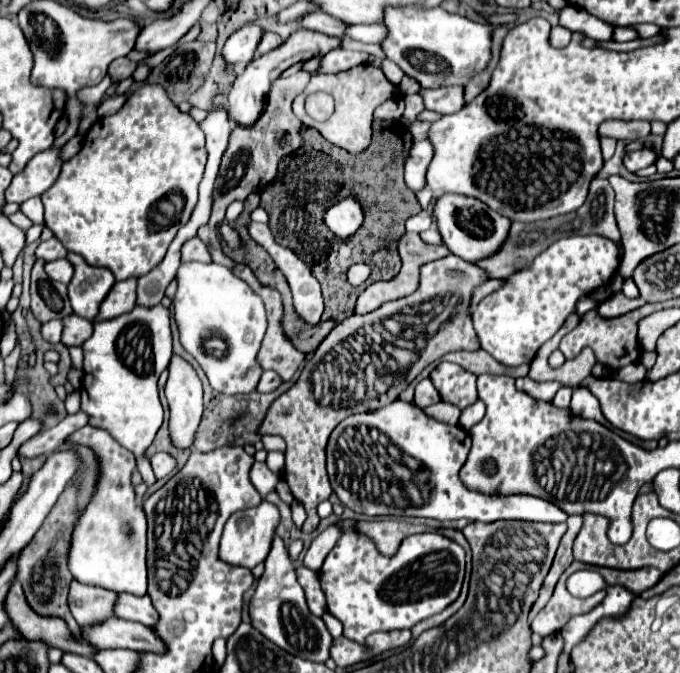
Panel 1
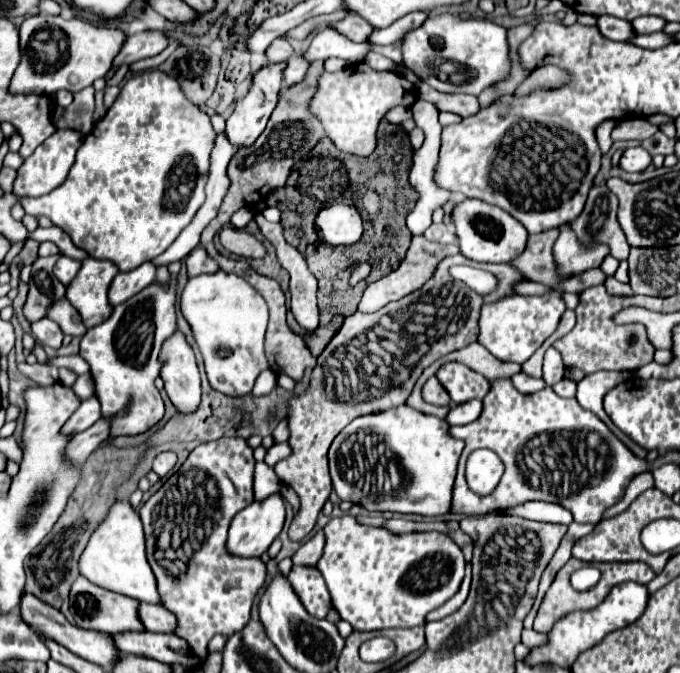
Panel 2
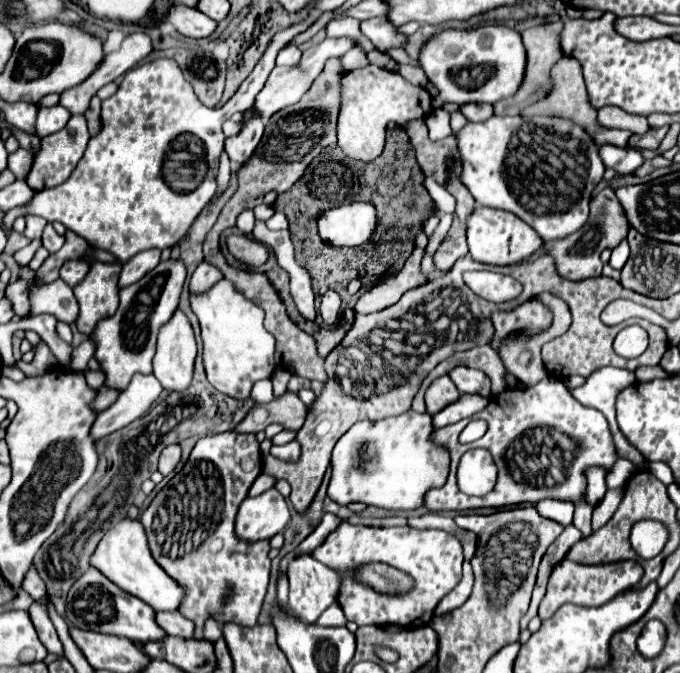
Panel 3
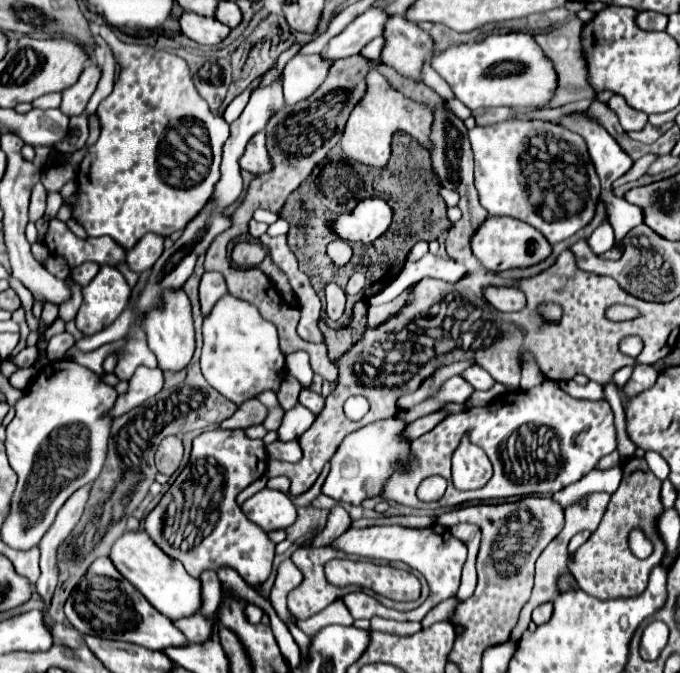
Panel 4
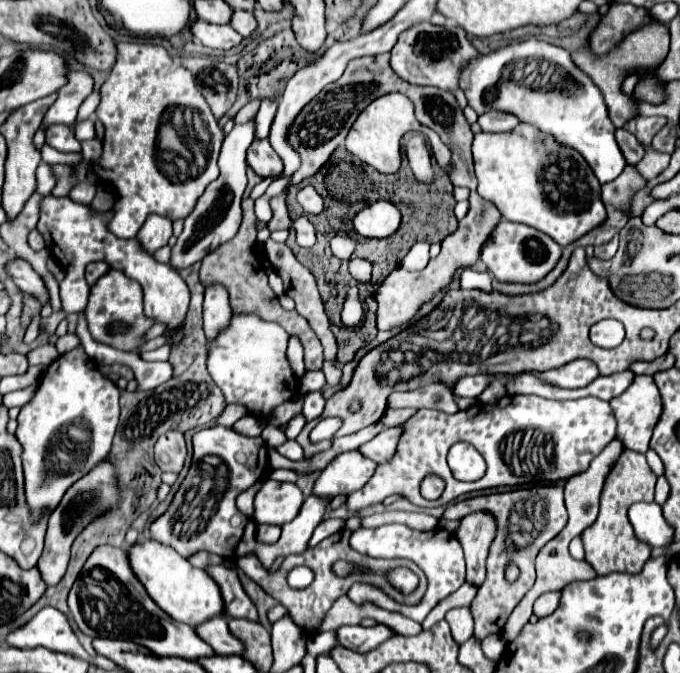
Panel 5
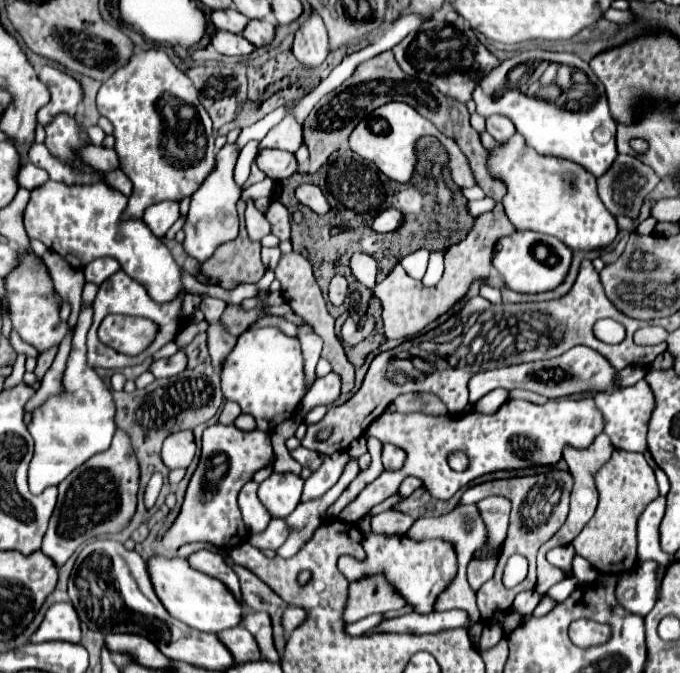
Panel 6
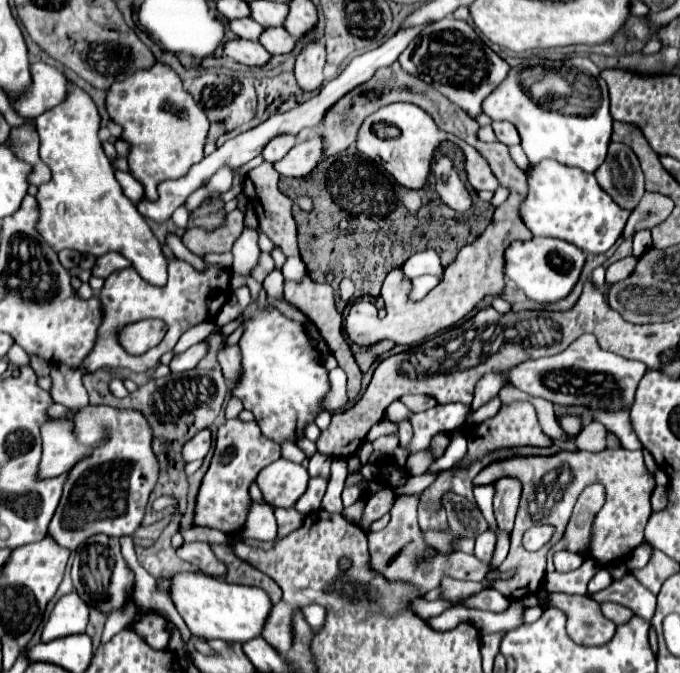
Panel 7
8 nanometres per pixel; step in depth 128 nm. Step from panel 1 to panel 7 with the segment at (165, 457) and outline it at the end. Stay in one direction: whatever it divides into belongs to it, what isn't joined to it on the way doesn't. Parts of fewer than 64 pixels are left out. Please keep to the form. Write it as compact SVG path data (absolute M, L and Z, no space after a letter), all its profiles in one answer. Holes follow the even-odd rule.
M206 428L206 430L200 430L190 442L184 444L182 456L186 462L202 460L210 450L212 450L212 432Z

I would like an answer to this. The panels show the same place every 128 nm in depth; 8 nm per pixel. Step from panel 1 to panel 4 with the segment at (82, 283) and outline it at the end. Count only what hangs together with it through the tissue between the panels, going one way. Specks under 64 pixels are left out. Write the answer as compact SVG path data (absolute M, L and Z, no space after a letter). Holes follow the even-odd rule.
M102 266L96 278L84 286L84 302L76 314L76 326L90 336L110 326L128 306L132 288L114 266Z

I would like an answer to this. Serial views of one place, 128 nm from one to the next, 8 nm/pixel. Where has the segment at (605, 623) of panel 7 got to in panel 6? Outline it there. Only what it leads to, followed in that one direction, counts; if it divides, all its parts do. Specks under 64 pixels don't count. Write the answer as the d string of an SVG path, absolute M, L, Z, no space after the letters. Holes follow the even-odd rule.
M576 620L570 624L570 640L580 648L604 644L610 636L612 628L608 624L598 624L592 620Z

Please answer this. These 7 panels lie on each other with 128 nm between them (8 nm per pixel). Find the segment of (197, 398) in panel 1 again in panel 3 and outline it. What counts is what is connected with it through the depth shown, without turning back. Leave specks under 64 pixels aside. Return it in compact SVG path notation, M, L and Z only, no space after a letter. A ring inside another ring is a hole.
M176 308L168 324L160 326L156 356L154 356L154 376L166 390L186 390L192 380L196 358L196 338L190 320L184 312Z

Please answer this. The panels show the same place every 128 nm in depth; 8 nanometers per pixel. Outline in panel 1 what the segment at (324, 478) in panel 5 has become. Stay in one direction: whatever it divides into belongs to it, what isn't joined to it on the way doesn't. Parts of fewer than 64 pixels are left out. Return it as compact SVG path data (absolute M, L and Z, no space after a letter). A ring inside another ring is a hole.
M396 400L380 410L364 412L364 414L352 414L350 418L342 420L326 448L326 464L328 464L328 476L334 494L340 498L340 502L354 512L366 514L366 516L424 516L424 518L436 518L436 520L478 520L478 522L496 522L496 520L528 520L528 522L566 522L568 514L560 510L558 506L536 498L536 496L484 496L480 492L468 490L460 478L458 470L466 462L470 450L470 436L460 426L450 426L444 422L434 420L432 416L424 414L418 406ZM378 434L384 434L400 452L412 456L416 462L420 462L428 470L428 496L424 498L424 506L412 506L404 504L402 498L396 492L396 484L392 484L392 478L388 480L374 480L374 474L388 472L390 466L382 460L382 452L378 450Z

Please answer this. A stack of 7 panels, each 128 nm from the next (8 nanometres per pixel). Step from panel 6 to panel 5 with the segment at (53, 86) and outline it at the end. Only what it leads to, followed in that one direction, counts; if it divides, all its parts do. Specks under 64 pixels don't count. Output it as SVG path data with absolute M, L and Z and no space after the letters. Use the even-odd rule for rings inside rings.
M68 72L66 78L68 78L68 82L58 90L56 102L48 108L48 112L46 112L46 116L42 120L42 126L34 134L36 148L42 148L44 138L46 138L44 128L48 128L48 124L72 126L74 120L76 120L80 104L92 92L94 82L92 82L92 76L88 76L88 72Z

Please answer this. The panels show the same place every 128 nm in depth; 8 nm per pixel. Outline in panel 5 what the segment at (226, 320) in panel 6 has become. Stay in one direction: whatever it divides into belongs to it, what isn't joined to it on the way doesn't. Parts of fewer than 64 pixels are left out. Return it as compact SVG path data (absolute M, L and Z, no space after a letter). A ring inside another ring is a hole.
M244 198L242 200L242 210L244 210L244 220L240 226L240 232L234 236L234 240L230 240L228 244L222 244L218 250L214 250L212 254L208 254L202 260L202 268L200 268L200 282L204 286L208 284L222 284L228 294L230 294L230 306L234 314L256 314L260 316L260 320L266 322L276 322L280 324L288 334L296 334L302 344L304 344L304 362L306 362L306 370L318 370L322 368L324 356L322 356L322 344L320 340L316 340L316 332L312 332L312 326L308 324L308 320L304 320L296 310L286 312L280 304L272 304L276 302L274 292L268 286L268 278L264 272L264 266L256 254L256 216L254 216L254 200L252 198Z

